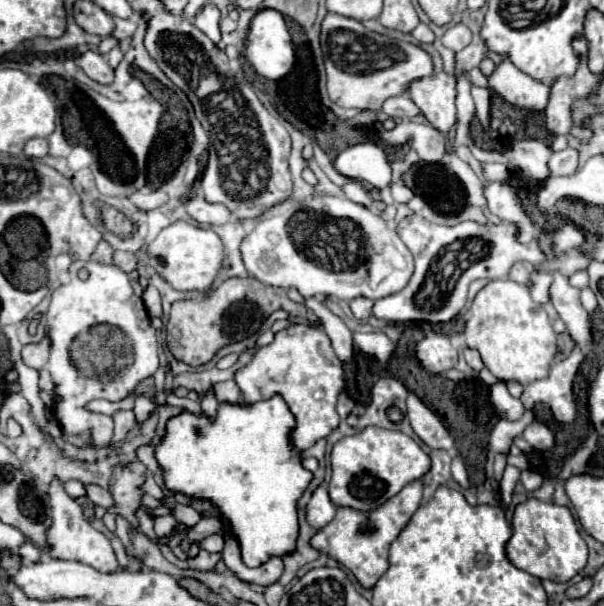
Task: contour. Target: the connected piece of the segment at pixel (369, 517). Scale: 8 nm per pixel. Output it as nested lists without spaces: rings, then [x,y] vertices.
[[[417,479],[413,483],[407,483],[393,499],[377,507],[377,511],[353,511],[351,507],[337,507],[335,519],[311,537],[311,547],[339,561],[345,569],[349,569],[355,575],[361,587],[371,589],[375,581],[387,571],[389,545],[397,539],[399,531],[417,511],[421,503],[421,495],[423,495],[423,481]]]

